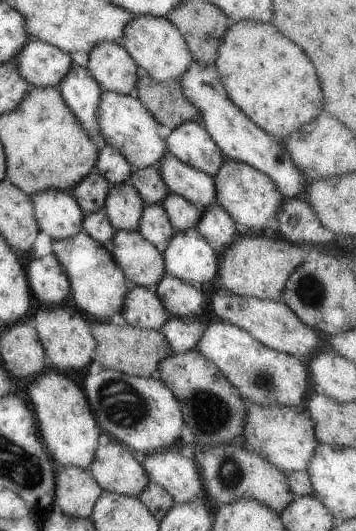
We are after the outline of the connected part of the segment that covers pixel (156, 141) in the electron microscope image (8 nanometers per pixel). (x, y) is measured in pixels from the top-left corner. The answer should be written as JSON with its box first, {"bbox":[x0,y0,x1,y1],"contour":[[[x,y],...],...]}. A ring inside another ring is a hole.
{"bbox":[99,91,168,173],"contour":[[[103,91],[99,106],[100,130],[105,144],[117,150],[129,162],[132,173],[145,167],[158,167],[168,154],[166,140],[157,132],[159,122],[135,96]]]}

